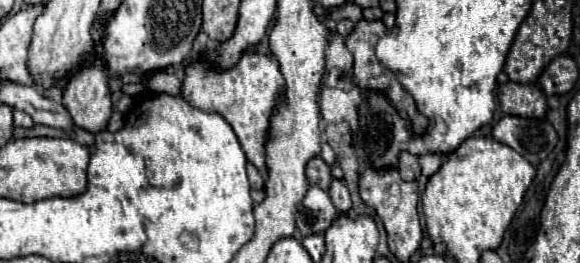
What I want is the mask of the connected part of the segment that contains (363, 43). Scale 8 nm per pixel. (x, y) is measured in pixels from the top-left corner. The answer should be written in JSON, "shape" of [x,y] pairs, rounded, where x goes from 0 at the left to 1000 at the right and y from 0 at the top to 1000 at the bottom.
{"shape":[[[621,72],[614,110],[597,148],[597,179],[610,209],[610,316],[621,338],[638,338],[638,300],[659,285],[659,255],[645,209],[645,179],[655,141],[666,133],[666,95],[659,80]]]}

